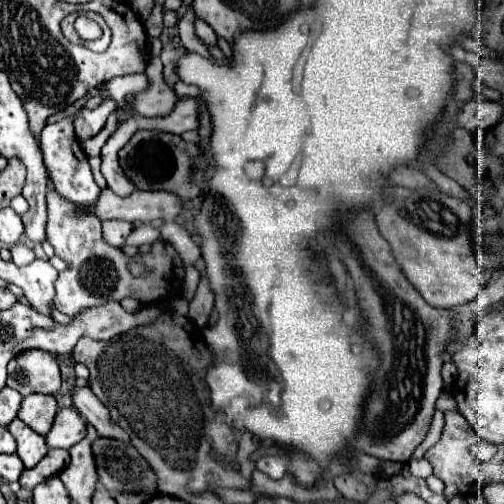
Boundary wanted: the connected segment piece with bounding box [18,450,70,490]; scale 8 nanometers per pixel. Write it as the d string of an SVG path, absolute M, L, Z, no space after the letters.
M50 450L34 468L24 470L20 476L20 486L26 490L32 490L36 484L44 482L46 478L58 474L66 464L70 462L68 450Z

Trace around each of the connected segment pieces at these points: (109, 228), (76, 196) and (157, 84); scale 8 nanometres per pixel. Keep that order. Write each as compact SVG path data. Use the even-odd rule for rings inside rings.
M106 220L102 222L104 242L108 242L110 246L116 246L116 248L122 248L124 246L128 234L133 229L134 227L131 223L122 220Z
M70 114L54 124L46 124L44 130L40 132L40 144L42 144L42 152L44 152L44 162L46 162L46 168L50 174L50 186L62 198L66 198L74 204L90 204L96 200L96 194L100 192L100 188L92 178L88 158L86 158L84 150L80 148L80 142L74 134L74 116L76 114Z
M158 56L150 58L150 64L146 66L148 76L148 88L142 92L132 94L130 110L134 110L140 116L160 116L168 114L172 106L176 104L178 96L176 92L164 82L162 78L162 62Z

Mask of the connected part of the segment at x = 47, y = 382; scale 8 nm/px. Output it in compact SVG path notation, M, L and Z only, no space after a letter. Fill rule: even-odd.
M24 350L8 364L6 386L20 394L54 394L60 388L60 368L52 354L44 350Z

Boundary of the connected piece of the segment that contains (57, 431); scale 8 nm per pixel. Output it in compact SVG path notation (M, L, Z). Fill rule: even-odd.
M60 408L46 436L48 448L70 448L86 436L86 422L74 408Z

